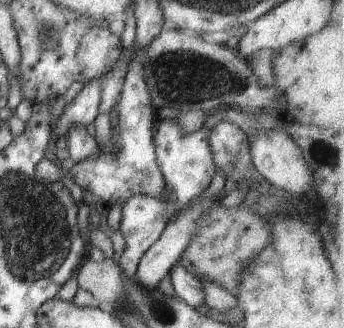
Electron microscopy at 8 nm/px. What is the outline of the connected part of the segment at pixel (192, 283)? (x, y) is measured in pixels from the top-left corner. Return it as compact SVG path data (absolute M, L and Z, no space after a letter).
M177 263L169 273L171 283L177 293L177 297L187 305L197 310L199 305L206 303L203 285L197 275L189 273L181 263Z

